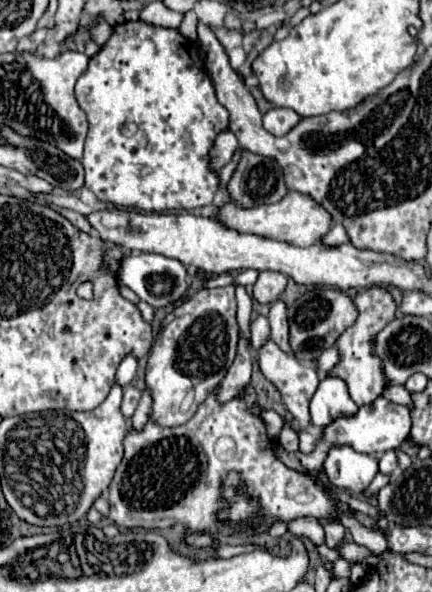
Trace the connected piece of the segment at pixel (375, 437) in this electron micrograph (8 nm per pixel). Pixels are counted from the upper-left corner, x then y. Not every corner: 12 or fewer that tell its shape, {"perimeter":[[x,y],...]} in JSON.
{"perimeter":[[384,396],[338,418],[310,454],[276,456],[292,470],[320,480],[332,446],[382,454],[410,436],[406,406]]}

